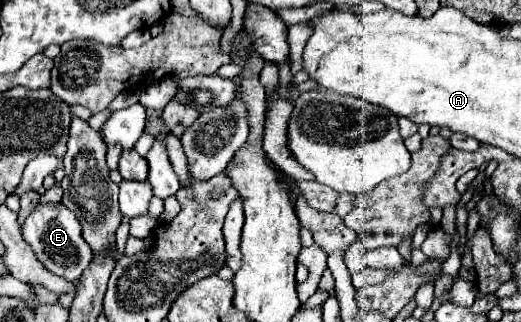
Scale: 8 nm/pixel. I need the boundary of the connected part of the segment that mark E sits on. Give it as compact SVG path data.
M37 204L37 208L25 220L23 238L49 272L67 280L79 280L81 272L93 260L93 252L81 236L81 224L77 222L75 214L71 214L63 204Z

